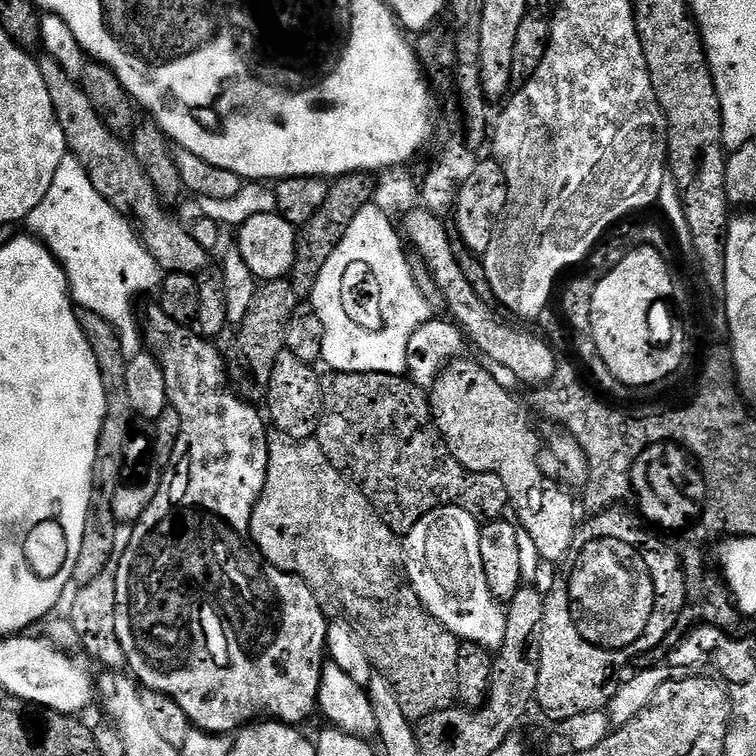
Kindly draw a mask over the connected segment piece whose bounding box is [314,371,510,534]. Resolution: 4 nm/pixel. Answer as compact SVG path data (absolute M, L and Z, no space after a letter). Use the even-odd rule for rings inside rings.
M333 371L321 379L320 389L324 405L314 439L319 442L328 461L372 503L372 509L392 532L407 534L426 514L445 506L466 510L481 522L501 519L509 508L502 478L489 472L467 472L458 461L453 460L432 420L429 393L413 384L407 375Z

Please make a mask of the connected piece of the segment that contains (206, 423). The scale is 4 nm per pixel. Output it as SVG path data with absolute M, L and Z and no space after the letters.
M152 306L148 317L142 320L142 340L150 349L153 356L162 366L162 374L166 374L166 390L171 408L178 410L178 418L182 418L182 430L172 455L171 468L161 478L160 484L155 485L156 493L146 506L142 518L137 520L131 529L132 537L128 544L123 545L124 553L118 566L118 594L116 595L116 629L118 642L122 642L122 650L128 659L127 671L145 689L168 695L182 708L188 716L192 726L202 732L217 734L232 734L237 730L267 718L272 722L279 722L289 726L300 726L311 712L315 713L320 698L320 679L326 663L326 649L328 647L329 617L324 617L320 609L321 601L310 590L306 581L299 576L278 570L265 561L256 545L250 539L250 522L252 511L266 486L268 473L268 437L265 417L255 403L244 400L236 393L236 389L228 382L226 360L215 348L211 339L200 335L199 331L191 327L174 322L158 306Z

